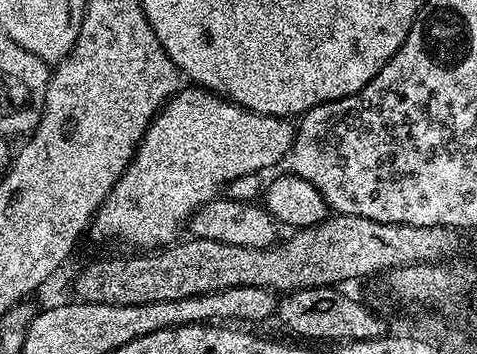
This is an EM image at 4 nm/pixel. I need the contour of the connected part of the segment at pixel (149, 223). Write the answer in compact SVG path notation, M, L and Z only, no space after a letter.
M187 87L181 88L172 94L164 103L164 108L152 118L152 122L148 125L148 129L144 132L144 138L140 141L140 146L136 149L132 161L126 167L126 171L114 183L114 187L108 193L107 199L101 203L96 211L95 217L90 222L90 237L96 241L121 241L124 245L137 245L137 250L152 251L157 247L167 247L177 240L176 232L180 229L180 224L187 222L196 210L201 209L208 201L215 201L221 196L222 190L234 179L238 179L238 175L250 175L251 173L263 174L264 169L268 169L271 165L276 165L280 160L287 158L292 151L292 138L294 136L294 125L289 118L275 117L274 115L262 115L255 113L249 109L243 109L241 105L236 105L228 98L220 96L218 93L212 92L211 89L203 87Z

